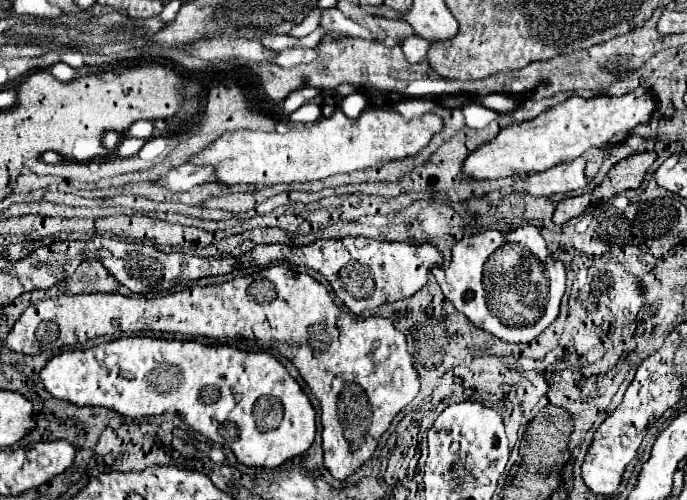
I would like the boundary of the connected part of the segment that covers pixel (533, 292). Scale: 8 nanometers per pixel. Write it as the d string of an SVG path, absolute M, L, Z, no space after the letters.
M525 225L511 233L485 231L479 235L463 237L453 247L453 259L447 269L433 267L433 275L453 307L463 313L475 327L491 333L507 343L529 343L539 337L559 315L561 297L565 293L565 267L559 259L553 259L539 229Z

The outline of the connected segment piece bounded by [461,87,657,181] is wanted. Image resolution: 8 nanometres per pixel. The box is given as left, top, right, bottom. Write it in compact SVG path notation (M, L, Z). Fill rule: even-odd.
M637 87L621 97L597 95L597 97L569 97L567 101L543 111L531 121L515 123L499 131L499 135L477 147L463 161L463 177L469 181L503 179L509 175L529 175L533 171L545 171L559 163L581 157L591 147L609 147L617 135L627 135L637 125L647 123L655 113L657 103L651 91Z

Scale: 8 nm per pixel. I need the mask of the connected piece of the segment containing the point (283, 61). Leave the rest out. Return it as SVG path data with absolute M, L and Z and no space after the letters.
M287 49L287 51L279 53L275 63L281 65L281 67L293 67L293 65L299 65L299 63L309 63L315 57L317 57L317 53L313 49Z

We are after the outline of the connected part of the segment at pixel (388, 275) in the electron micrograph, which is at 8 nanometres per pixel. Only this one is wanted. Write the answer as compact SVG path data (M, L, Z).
M345 237L345 239L329 239L329 241L317 239L315 243L305 247L295 247L295 245L257 247L259 265L269 265L275 259L297 263L323 273L333 293L355 315L363 311L371 311L383 303L393 303L415 295L427 283L429 269L443 261L441 253L433 245L383 243L367 237Z

